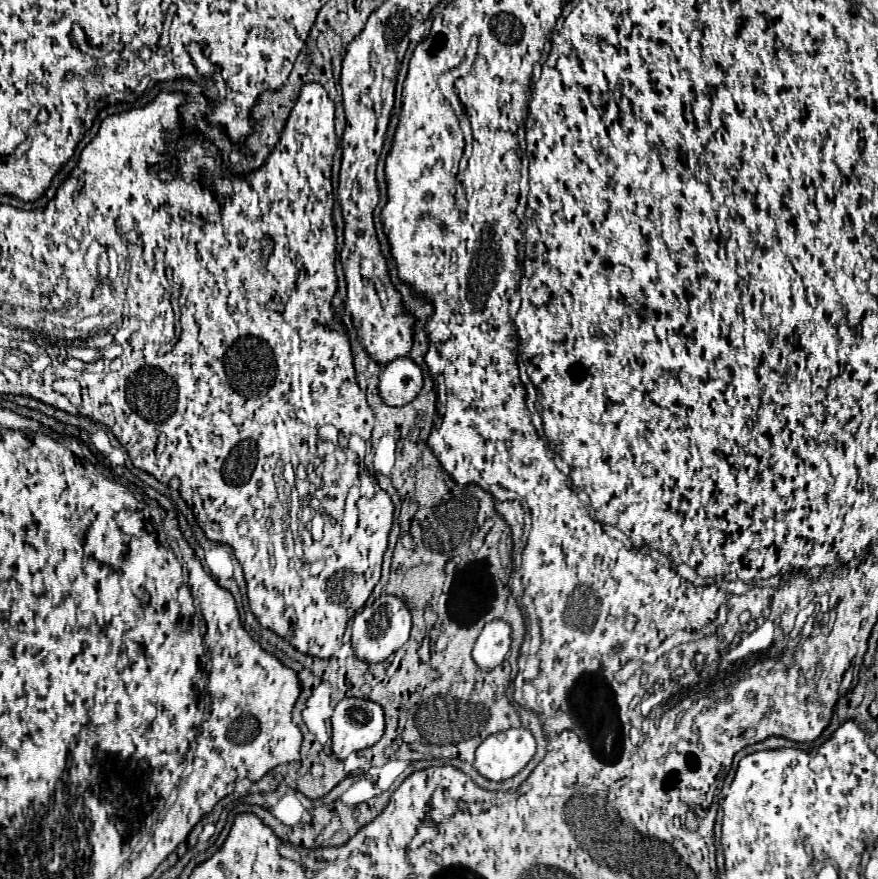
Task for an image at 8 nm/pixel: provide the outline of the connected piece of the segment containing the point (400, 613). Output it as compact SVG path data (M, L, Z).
M382 594L374 600L372 606L366 606L362 612L354 616L352 622L352 648L356 656L364 662L382 662L392 652L396 652L410 636L412 614L402 598L392 594Z

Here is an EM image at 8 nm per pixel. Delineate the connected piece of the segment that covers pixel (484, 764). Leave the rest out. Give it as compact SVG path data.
M510 728L488 736L476 750L474 768L488 780L500 782L516 776L536 754L530 730Z

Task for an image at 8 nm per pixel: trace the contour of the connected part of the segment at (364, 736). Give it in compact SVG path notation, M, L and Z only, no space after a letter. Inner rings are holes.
M344 698L332 714L332 750L344 760L348 754L374 746L384 734L384 710L364 698Z

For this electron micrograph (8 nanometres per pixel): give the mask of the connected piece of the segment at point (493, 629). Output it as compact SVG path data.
M488 622L474 644L472 658L482 670L492 670L502 664L502 660L510 652L510 642L512 630L510 626L506 626L506 622Z

